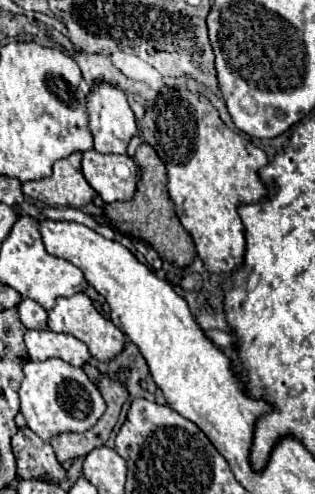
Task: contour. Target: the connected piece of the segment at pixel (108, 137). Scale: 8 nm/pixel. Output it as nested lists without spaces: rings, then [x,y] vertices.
[[[100,80],[96,90],[86,96],[86,114],[88,114],[88,128],[94,136],[94,150],[102,154],[126,154],[126,146],[130,138],[136,134],[136,116],[126,100],[124,90],[116,84]]]

